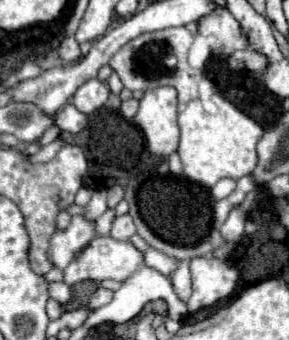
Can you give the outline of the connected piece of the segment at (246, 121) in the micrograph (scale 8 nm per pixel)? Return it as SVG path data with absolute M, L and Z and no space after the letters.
M213 94L207 102L187 102L179 112L179 128L179 156L183 162L183 174L191 182L207 188L210 194L211 186L219 178L239 180L241 176L253 172L257 164L257 142L263 136L263 126L245 112L241 112L221 94Z

